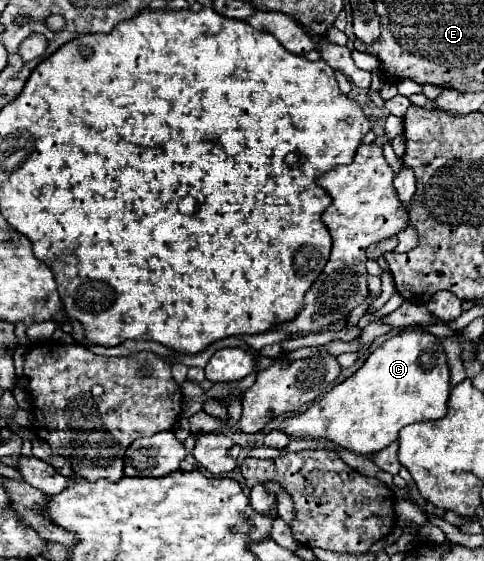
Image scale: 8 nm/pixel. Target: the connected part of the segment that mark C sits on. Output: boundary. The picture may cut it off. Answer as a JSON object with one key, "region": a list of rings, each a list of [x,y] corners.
{"region":[[[408,326],[400,330],[398,336],[386,340],[380,348],[376,348],[364,366],[352,374],[342,384],[334,386],[322,400],[314,402],[306,412],[286,418],[282,430],[292,438],[326,438],[336,446],[350,450],[354,454],[374,454],[384,450],[388,444],[398,440],[398,432],[414,422],[440,420],[446,416],[446,402],[450,396],[450,368],[446,362],[444,348],[440,340],[428,332],[418,330],[416,326]]]}

